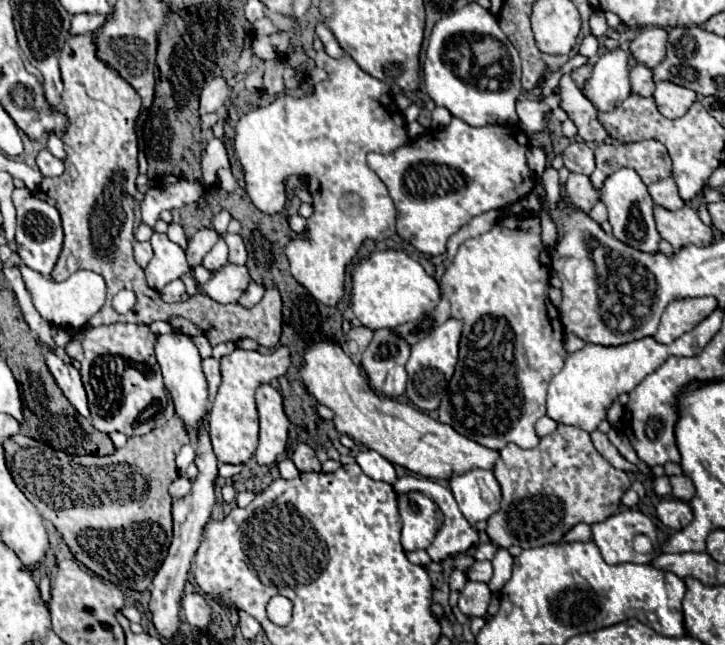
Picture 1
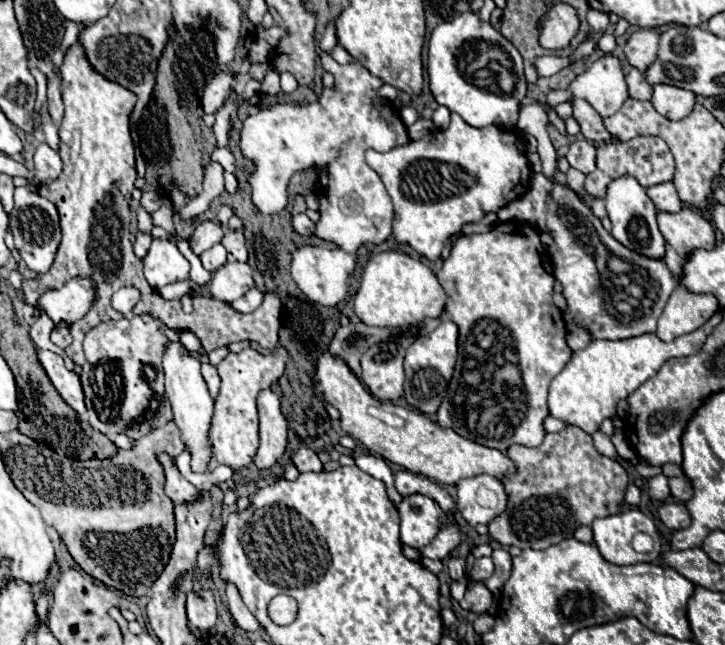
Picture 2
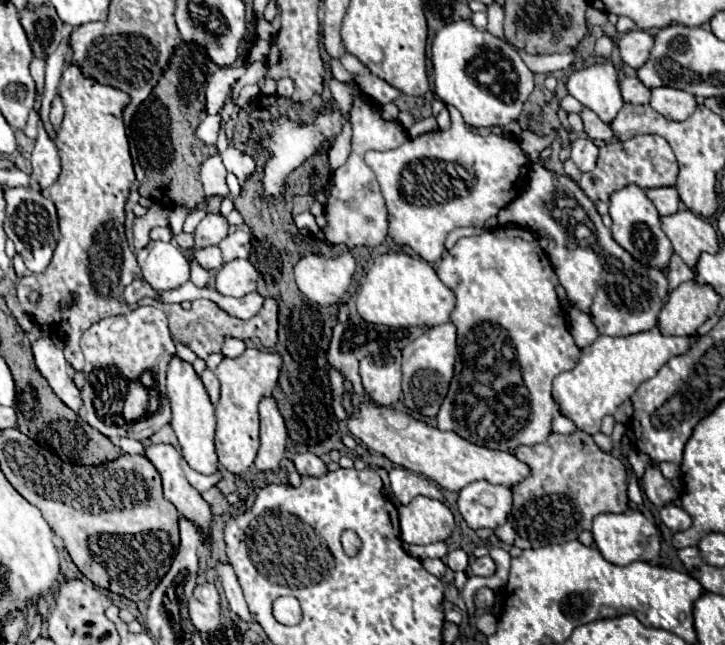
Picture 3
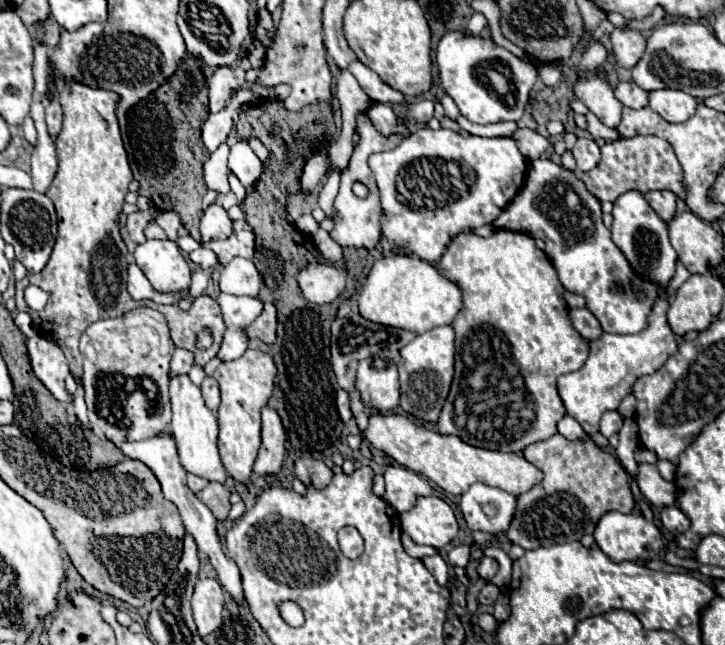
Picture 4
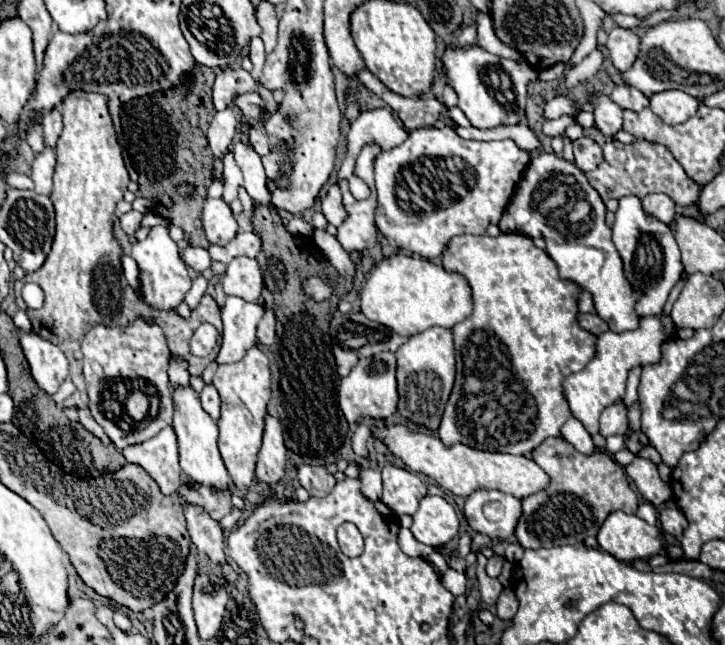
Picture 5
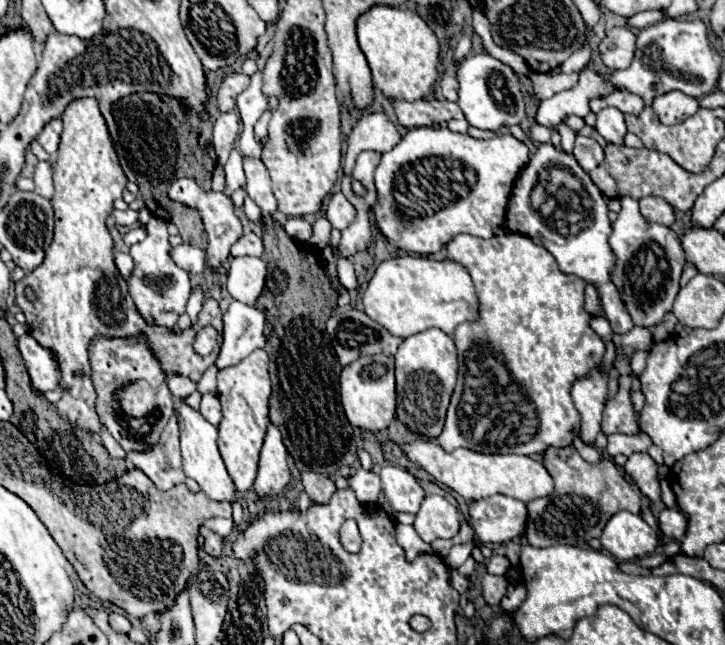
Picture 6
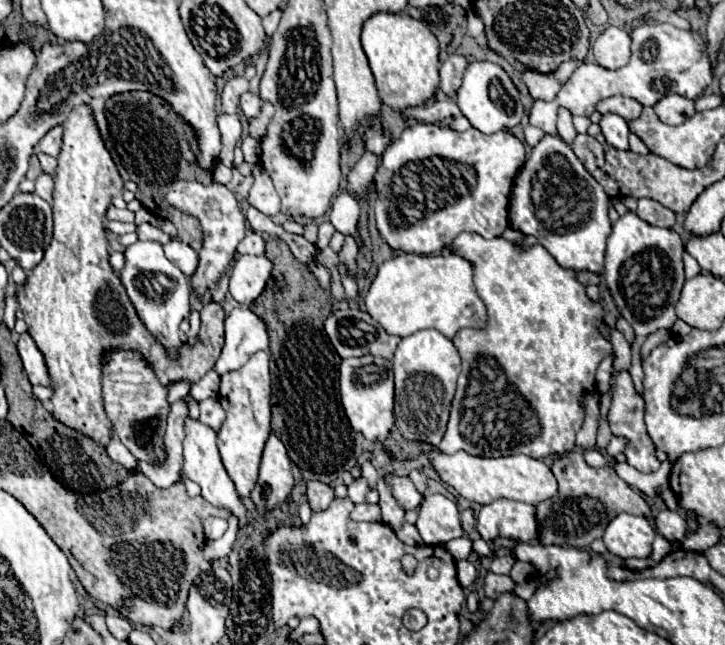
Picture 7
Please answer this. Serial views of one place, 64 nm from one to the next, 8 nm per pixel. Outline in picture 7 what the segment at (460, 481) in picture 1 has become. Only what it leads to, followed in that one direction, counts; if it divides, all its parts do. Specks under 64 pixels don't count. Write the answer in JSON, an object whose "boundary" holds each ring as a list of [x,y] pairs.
{"boundary":[[[500,498],[480,506],[476,512],[476,530],[482,540],[514,538],[518,542],[536,542],[536,508],[518,500]]]}

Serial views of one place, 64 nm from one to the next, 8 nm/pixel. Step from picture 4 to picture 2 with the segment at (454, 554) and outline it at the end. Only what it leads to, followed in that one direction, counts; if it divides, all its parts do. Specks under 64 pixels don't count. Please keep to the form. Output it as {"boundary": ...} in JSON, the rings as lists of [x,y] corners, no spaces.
{"boundary":[[[448,558],[448,570],[450,570],[452,582],[456,582],[456,580],[466,576],[464,574],[464,560],[460,560],[460,558]]]}

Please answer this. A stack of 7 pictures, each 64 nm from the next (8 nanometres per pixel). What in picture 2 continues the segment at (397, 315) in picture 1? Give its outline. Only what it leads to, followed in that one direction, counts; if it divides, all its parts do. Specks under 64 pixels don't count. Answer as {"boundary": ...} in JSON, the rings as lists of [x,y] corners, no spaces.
{"boundary":[[[388,250],[372,256],[362,270],[360,288],[354,298],[354,312],[364,324],[386,328],[418,324],[428,316],[436,318],[442,314],[444,304],[444,290],[440,288],[440,282],[426,264],[410,258],[404,252]]]}

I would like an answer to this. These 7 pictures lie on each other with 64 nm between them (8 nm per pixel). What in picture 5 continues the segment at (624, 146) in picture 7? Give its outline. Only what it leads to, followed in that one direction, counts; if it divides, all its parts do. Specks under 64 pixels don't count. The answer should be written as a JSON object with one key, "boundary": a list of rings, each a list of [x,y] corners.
{"boundary":[[[594,92],[590,96],[590,102],[594,106],[594,118],[596,126],[604,136],[612,136],[614,132],[622,130],[622,108],[610,100],[610,96]]]}

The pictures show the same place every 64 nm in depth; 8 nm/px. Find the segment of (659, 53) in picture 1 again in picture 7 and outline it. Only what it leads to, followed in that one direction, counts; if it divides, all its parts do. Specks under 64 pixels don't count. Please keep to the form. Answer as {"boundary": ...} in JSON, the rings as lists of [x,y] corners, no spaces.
{"boundary":[[[608,26],[598,36],[598,40],[594,42],[592,52],[594,52],[596,62],[602,68],[618,70],[618,68],[626,66],[628,60],[630,60],[630,54],[632,54],[630,52],[630,44],[632,44],[632,38],[630,38],[628,30],[616,28],[616,26]]]}

